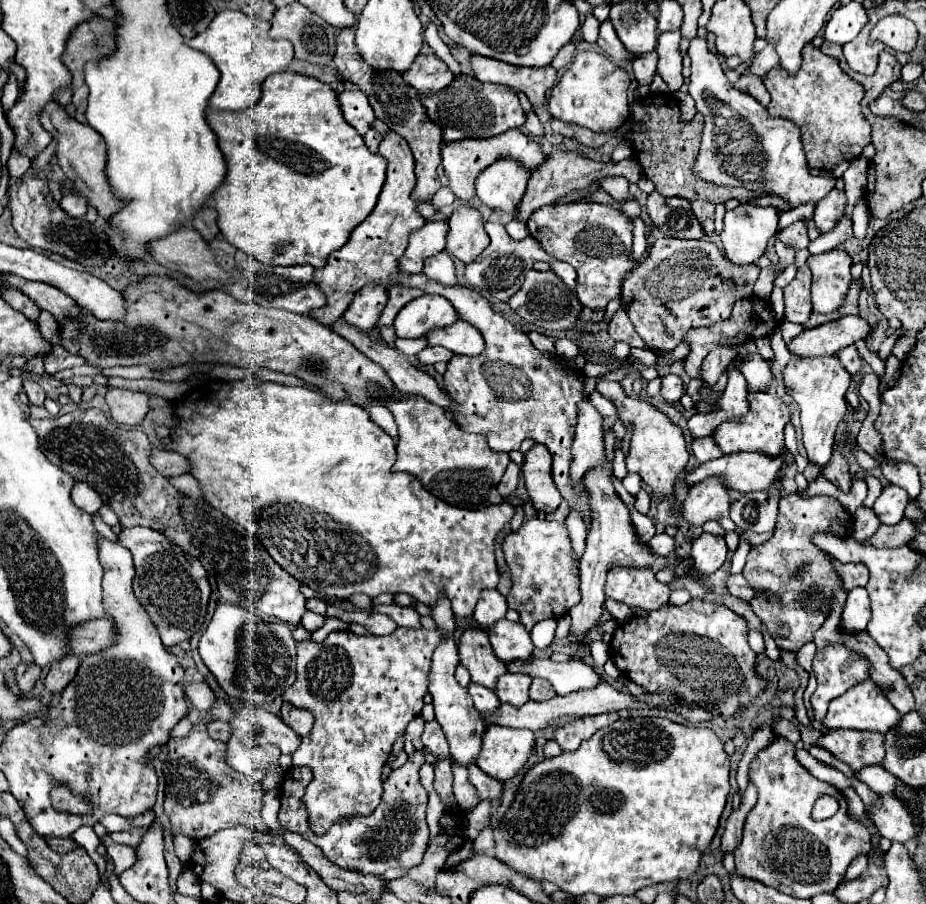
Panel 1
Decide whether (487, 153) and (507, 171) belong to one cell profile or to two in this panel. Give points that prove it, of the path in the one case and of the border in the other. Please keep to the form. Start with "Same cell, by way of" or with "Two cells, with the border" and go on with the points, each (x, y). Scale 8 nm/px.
Two cells, with the border (476, 200), (476, 178), (484, 170), (487, 170), (488, 166), (492, 166), (492, 164), (499, 162), (502, 158), (509, 158), (521, 164), (531, 173)

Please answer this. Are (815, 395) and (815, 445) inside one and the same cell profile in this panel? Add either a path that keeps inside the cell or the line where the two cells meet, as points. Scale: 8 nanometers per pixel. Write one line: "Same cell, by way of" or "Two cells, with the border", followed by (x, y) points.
Same cell, by way of (812, 420)

